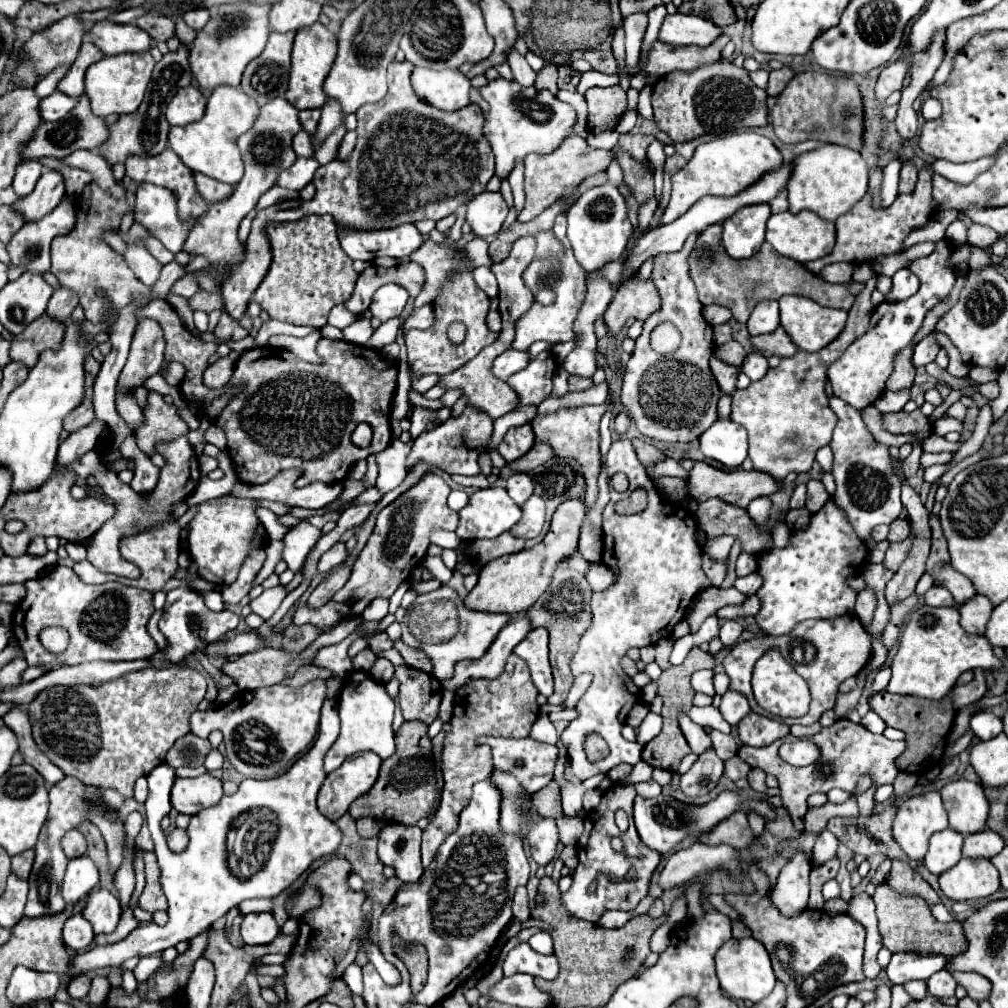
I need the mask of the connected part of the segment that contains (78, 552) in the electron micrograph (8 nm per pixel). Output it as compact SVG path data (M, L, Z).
M67 542L67 546L65 546L65 548L67 548L69 558L71 558L75 564L87 558L87 550L85 550L85 546L83 546L83 544L77 544L77 542Z

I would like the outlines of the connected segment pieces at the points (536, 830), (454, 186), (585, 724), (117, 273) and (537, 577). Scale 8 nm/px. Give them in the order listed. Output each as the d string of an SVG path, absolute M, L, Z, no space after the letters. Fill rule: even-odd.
M495 770L495 774L491 776L491 782L497 784L497 788L503 794L503 806L501 806L501 828L505 832L519 832L523 836L523 840L529 844L531 848L531 856L539 866L547 866L559 848L559 832L555 826L555 818L541 818L539 812L535 810L531 800L525 800L525 792L521 790L521 786L517 784L517 778L513 778L511 774L499 772Z
M393 62L389 66L389 90L383 100L377 104L365 104L357 110L359 126L357 126L357 146L351 154L351 160L335 160L325 166L319 166L315 172L315 188L317 194L313 200L305 202L301 198L279 202L267 210L259 210L257 218L253 220L251 234L247 238L247 254L241 266L233 270L233 274L225 280L221 286L221 294L225 300L225 312L229 312L235 320L241 320L253 292L261 284L261 278L265 278L265 270L269 270L271 262L271 246L267 238L267 226L273 222L293 222L301 220L309 214L331 214L337 228L345 226L351 230L385 230L385 228L397 228L401 224L419 222L419 220L441 220L449 214L453 214L463 202L469 198L481 194L487 186L487 182L493 176L493 152L487 140L483 140L481 126L483 126L483 112L479 104L469 104L455 114L441 112L423 100L419 100L411 88L409 76L413 72L411 62Z
M617 440L611 444L607 454L607 470L611 474L627 474L627 494L631 494L635 488L645 488L647 508L633 516L619 516L613 510L613 504L621 498L621 494L611 490L611 502L603 510L603 552L607 552L603 562L613 570L615 584L605 592L593 594L591 598L593 622L581 638L571 668L573 676L591 672L593 682L577 704L579 718L575 718L561 734L561 742L565 744L571 758L571 772L579 780L587 780L595 774L607 774L619 762L627 762L633 766L641 760L641 746L627 742L621 736L625 718L639 700L639 688L631 686L631 678L621 672L619 660L627 654L631 646L649 646L661 638L669 638L673 624L685 618L691 600L703 588L711 588L711 582L701 568L701 546L695 540L697 524L693 516L687 512L685 522L675 514L667 514L667 506L663 504L651 478L645 474L645 468L637 460L637 454L629 440ZM591 732L599 734L609 744L609 754L597 762L589 762L585 754L585 738Z
M87 184L83 194L79 196L79 208L77 208L77 224L75 228L65 234L57 236L51 246L51 274L57 276L61 286L73 290L79 296L79 304L85 310L85 318L93 324L103 320L105 300L97 296L97 288L103 288L109 302L113 304L113 316L109 320L109 326L115 322L115 314L125 308L129 302L147 296L149 286L145 286L137 276L131 272L131 268L125 264L123 256L117 254L113 248L109 248L101 236L103 232L111 230L117 232L123 214L127 212L129 204L127 200L113 200L109 194L105 194L97 184Z
M567 500L559 504L559 508L553 514L553 522L549 526L547 536L543 542L539 542L533 548L521 552L501 556L497 560L491 560L487 566L479 572L477 586L469 592L465 598L465 606L471 610L481 612L503 612L503 614L519 614L529 610L537 598L549 588L549 582L553 580L555 568L571 558L571 554L579 546L579 532L585 518L585 504L581 500Z

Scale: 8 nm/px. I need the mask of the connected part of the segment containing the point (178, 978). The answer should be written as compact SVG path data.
M207 932L195 936L189 942L189 950L185 954L179 954L175 962L161 964L161 968L147 980L149 994L145 1000L149 1002L161 1002L175 994L177 988L183 988L189 980L189 974L193 970L193 962L203 956L203 950L207 946Z

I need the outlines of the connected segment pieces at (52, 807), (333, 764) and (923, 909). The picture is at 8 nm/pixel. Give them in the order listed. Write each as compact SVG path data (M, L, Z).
M67 776L65 780L57 782L49 790L49 816L47 816L43 828L41 828L39 842L35 846L37 856L35 856L35 864L33 864L31 876L29 876L29 896L27 896L27 906L25 906L25 916L27 918L51 916L51 914L59 914L59 912L65 910L65 902L59 896L59 892L61 892L59 888L61 888L63 874L65 874L69 858L63 854L61 838L63 838L63 834L67 830L77 828L77 824L81 820L85 820L87 804L83 800L83 790L85 790L85 786L73 776Z
M355 670L347 678L347 682L343 686L343 694L339 696L341 734L339 734L337 742L329 748L329 752L323 760L325 774L333 772L349 756L353 756L357 752L363 752L363 750L371 750L371 752L379 754L379 758L389 758L395 752L395 734L393 734L393 728L391 728L393 710L395 710L395 702L385 692L385 686L381 682L377 682L371 674Z
M887 884L877 886L875 890L875 906L879 918L879 934L883 938L883 946L895 952L939 952L945 956L953 956L965 950L965 934L961 922L937 922L921 896L899 896Z

